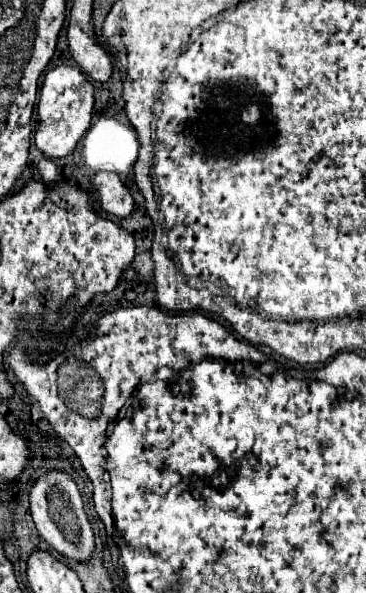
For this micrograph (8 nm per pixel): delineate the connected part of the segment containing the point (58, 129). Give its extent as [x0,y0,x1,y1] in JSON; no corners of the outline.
[34,65,94,159]

